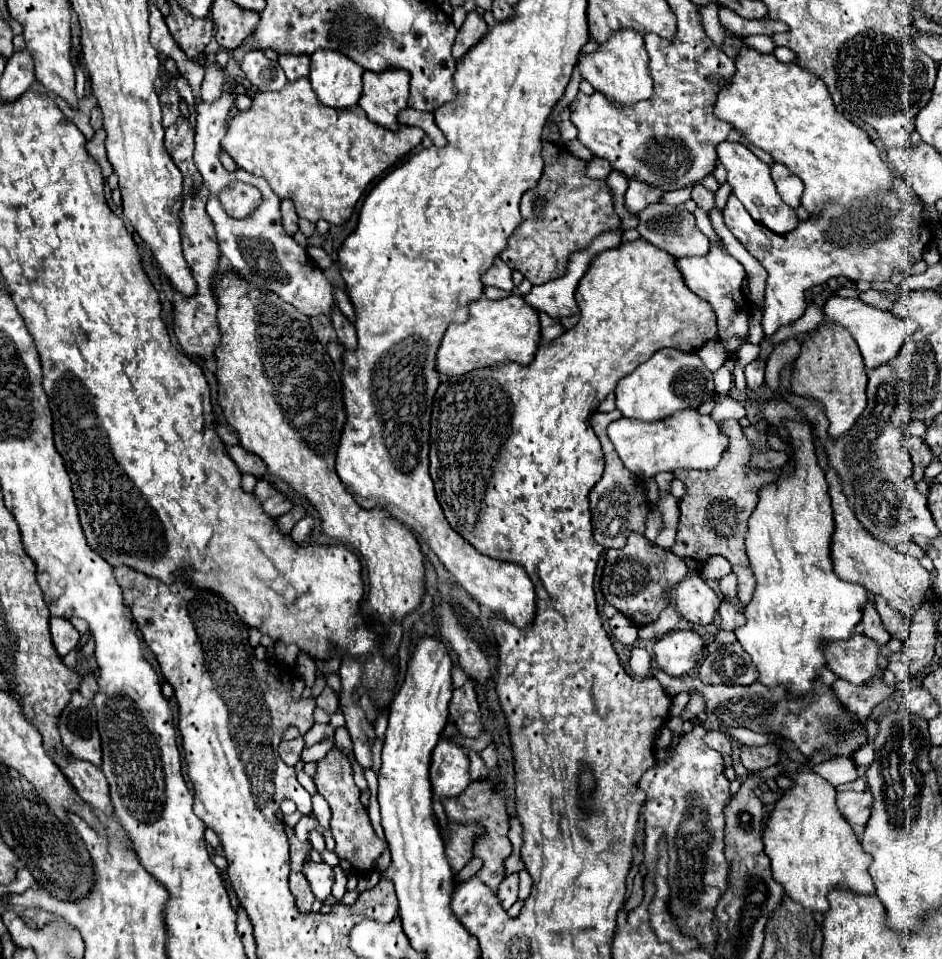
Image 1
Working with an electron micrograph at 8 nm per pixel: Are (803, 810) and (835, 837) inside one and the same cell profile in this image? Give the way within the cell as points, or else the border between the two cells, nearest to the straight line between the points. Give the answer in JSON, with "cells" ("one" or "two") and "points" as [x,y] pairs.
{"cells":"one","points":[[795,830],[800,843],[825,843]]}

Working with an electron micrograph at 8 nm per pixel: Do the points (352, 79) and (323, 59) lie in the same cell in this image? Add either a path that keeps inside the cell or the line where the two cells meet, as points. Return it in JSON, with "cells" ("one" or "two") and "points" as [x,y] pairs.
{"cells":"one","points":[[347,65],[325,72]]}

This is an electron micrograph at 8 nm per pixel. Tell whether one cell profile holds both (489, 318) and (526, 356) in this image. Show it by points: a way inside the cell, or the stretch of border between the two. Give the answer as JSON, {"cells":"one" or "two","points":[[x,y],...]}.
{"cells":"one","points":[[489,331]]}

